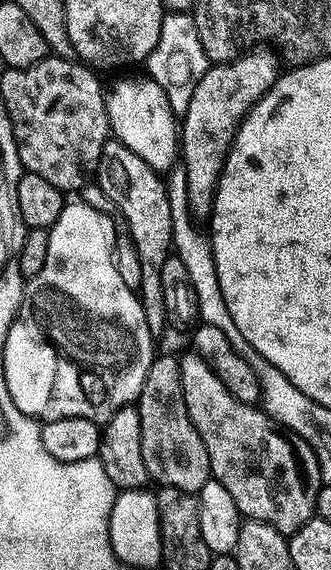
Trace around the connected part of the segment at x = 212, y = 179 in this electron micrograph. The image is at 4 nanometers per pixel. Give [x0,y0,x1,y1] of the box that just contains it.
[179,50,279,221]

